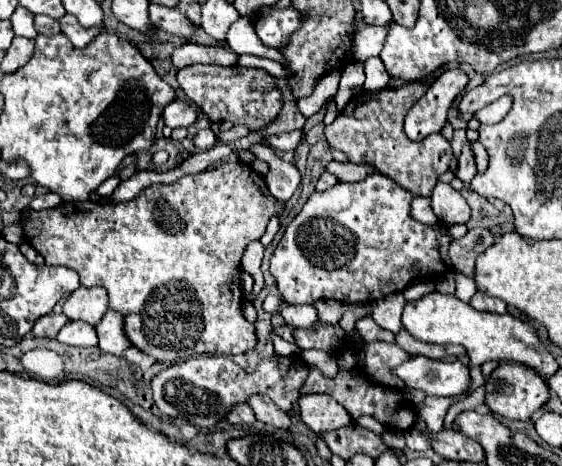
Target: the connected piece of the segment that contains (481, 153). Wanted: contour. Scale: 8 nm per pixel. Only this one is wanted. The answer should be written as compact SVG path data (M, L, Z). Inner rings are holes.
M473 144L473 150L475 150L475 160L477 160L477 174L483 174L487 170L487 164L489 164L489 158L487 158L487 152L483 150L481 144Z

